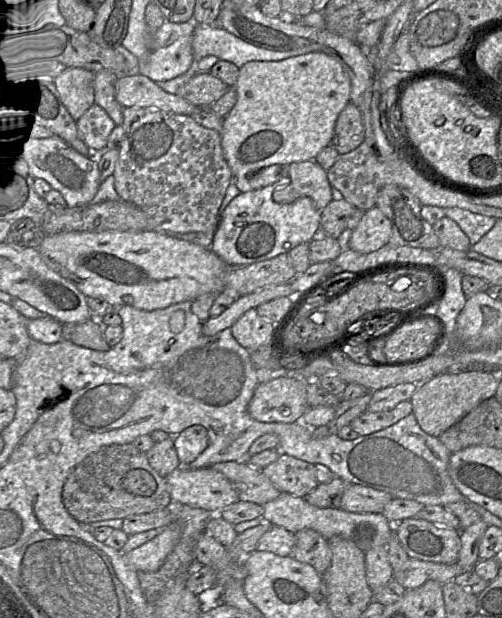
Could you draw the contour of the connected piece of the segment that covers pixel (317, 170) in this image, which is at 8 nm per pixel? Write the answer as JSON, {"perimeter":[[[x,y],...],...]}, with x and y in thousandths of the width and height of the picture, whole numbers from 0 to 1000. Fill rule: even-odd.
{"perimeter":[[[625,259],[576,265],[570,270],[570,286],[578,290],[578,298],[554,303],[542,314],[544,324],[552,328],[582,328],[596,319],[614,317],[624,324],[627,337],[641,341],[663,324],[651,277]]]}

